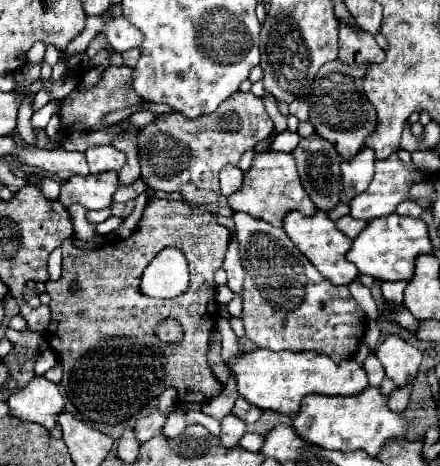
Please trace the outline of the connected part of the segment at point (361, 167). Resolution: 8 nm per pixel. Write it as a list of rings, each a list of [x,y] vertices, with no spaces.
[[[365,147],[353,161],[341,163],[341,177],[343,177],[343,191],[349,199],[363,193],[371,179],[373,179],[373,149]]]

